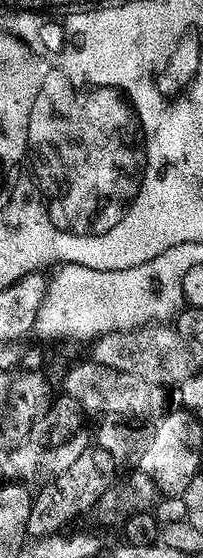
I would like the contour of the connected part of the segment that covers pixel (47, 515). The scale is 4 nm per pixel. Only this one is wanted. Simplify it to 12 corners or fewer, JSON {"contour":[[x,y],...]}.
{"contour":[[86,447],[36,494],[27,526],[36,539],[96,510],[118,484],[119,462]]}

